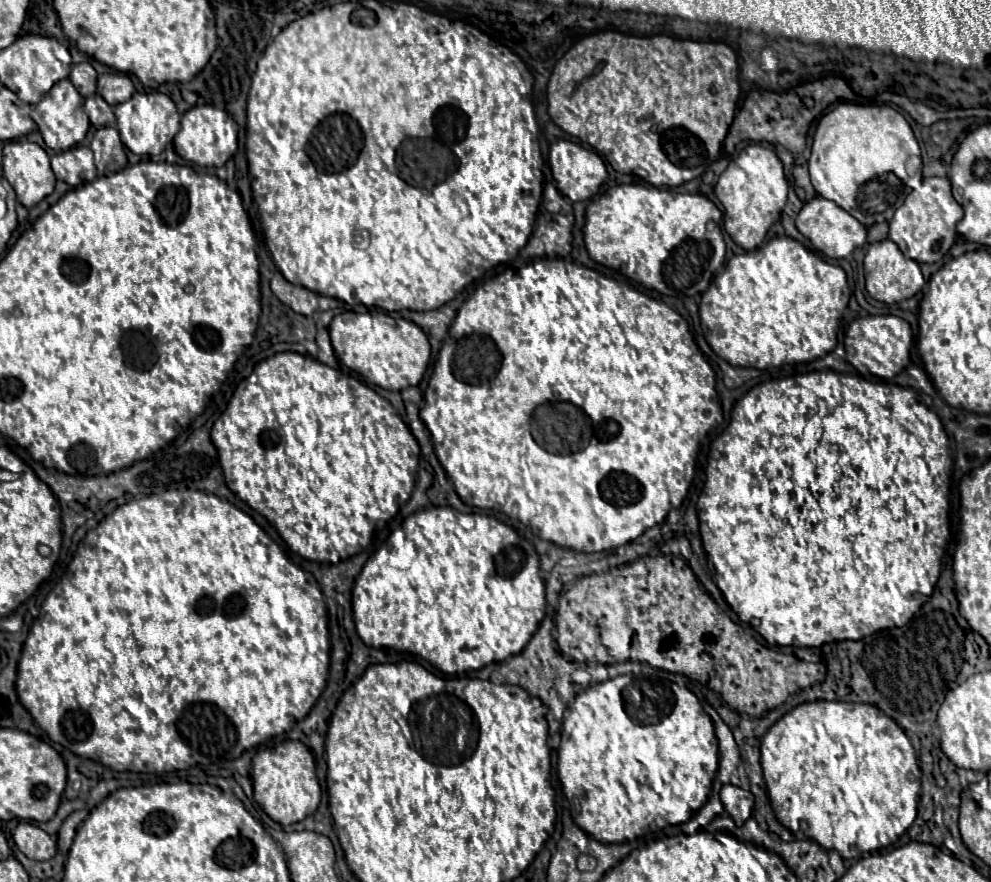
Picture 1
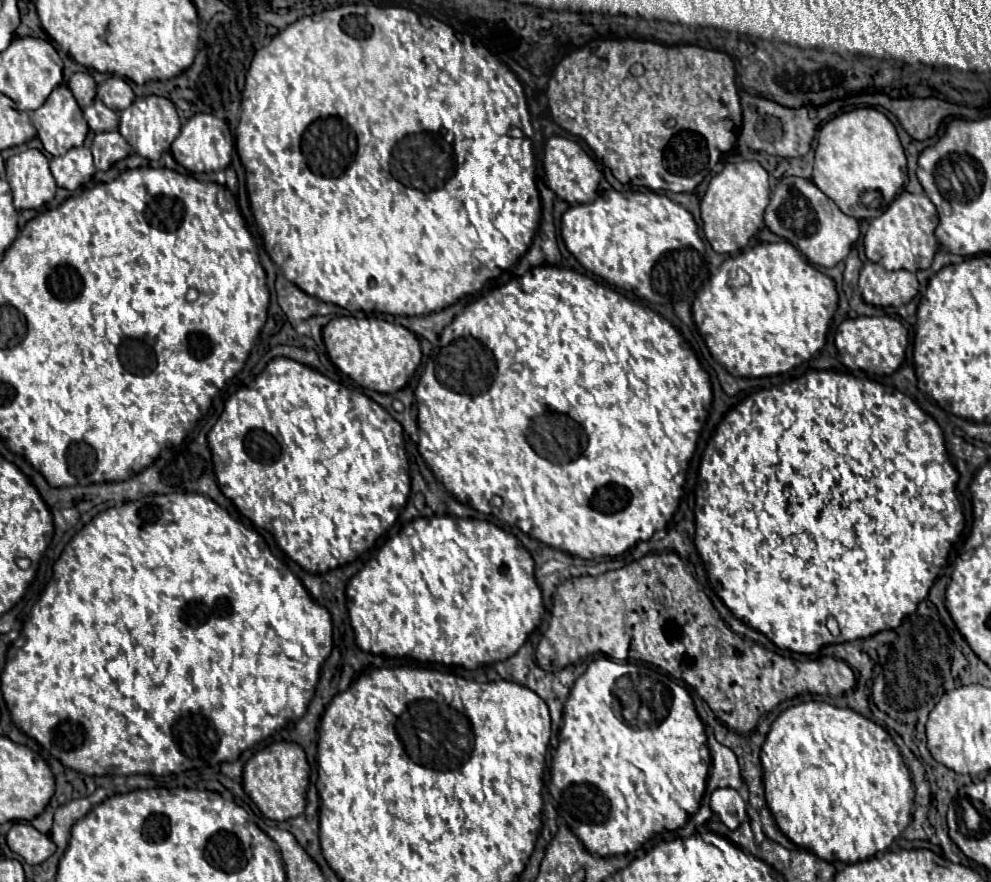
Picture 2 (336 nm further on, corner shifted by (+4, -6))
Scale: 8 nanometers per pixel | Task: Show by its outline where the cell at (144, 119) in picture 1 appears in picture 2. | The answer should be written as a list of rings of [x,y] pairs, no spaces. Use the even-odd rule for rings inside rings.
[[[150,95],[142,99],[134,99],[134,103],[120,113],[120,135],[132,145],[132,149],[142,155],[144,159],[158,161],[160,155],[170,149],[172,141],[180,133],[180,119],[176,113],[176,107],[170,99]]]

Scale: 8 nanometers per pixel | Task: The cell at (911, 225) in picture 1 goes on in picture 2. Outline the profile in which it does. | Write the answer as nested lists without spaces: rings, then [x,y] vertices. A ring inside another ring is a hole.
[[[902,191],[880,217],[870,221],[870,227],[864,235],[864,253],[872,263],[878,263],[888,271],[906,269],[910,273],[916,273],[920,269],[928,269],[938,245],[934,237],[936,225],[938,211],[932,201],[926,195],[912,195],[908,191]]]

